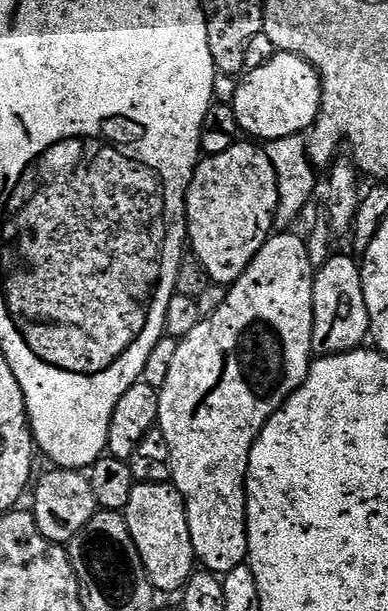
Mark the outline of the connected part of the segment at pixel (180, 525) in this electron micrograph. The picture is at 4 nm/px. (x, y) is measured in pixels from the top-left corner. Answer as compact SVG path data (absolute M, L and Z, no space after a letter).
M136 483L125 509L129 534L156 593L178 593L197 568L193 542L189 538L187 507L175 485Z

